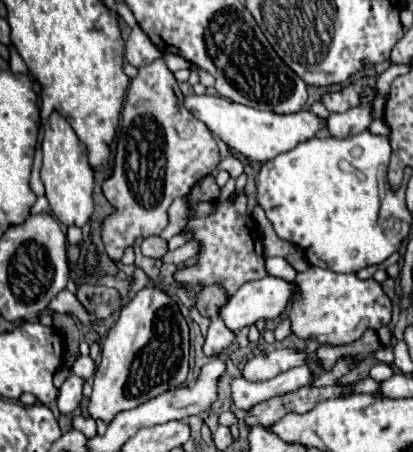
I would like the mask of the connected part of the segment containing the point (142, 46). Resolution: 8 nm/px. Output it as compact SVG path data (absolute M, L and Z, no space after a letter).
M136 26L136 28L132 28L130 38L126 40L124 56L126 56L126 60L128 60L132 66L140 68L140 66L150 64L150 62L154 62L156 58L160 58L162 52L152 44L152 40L148 40L148 36L142 32L142 28Z

